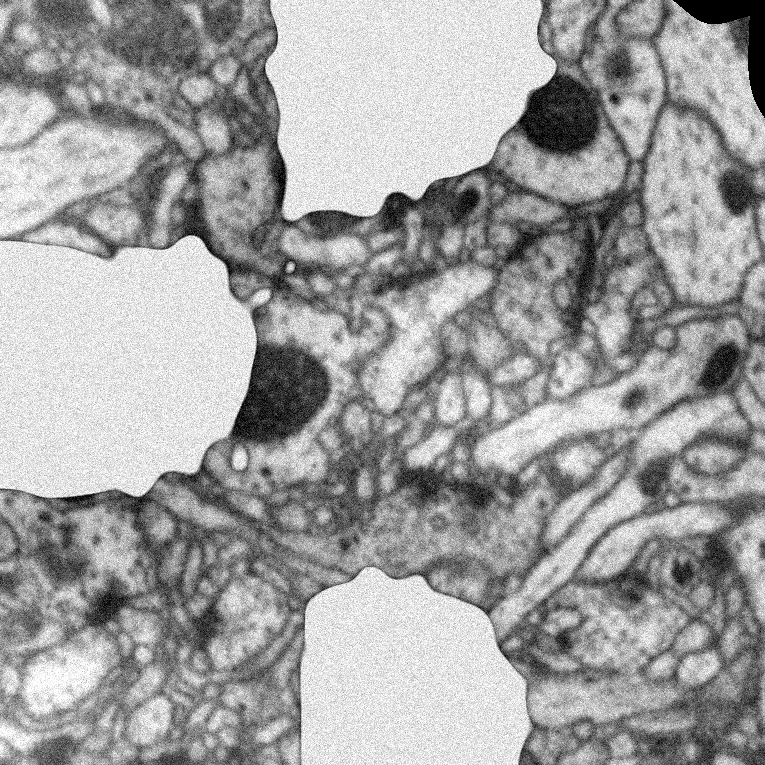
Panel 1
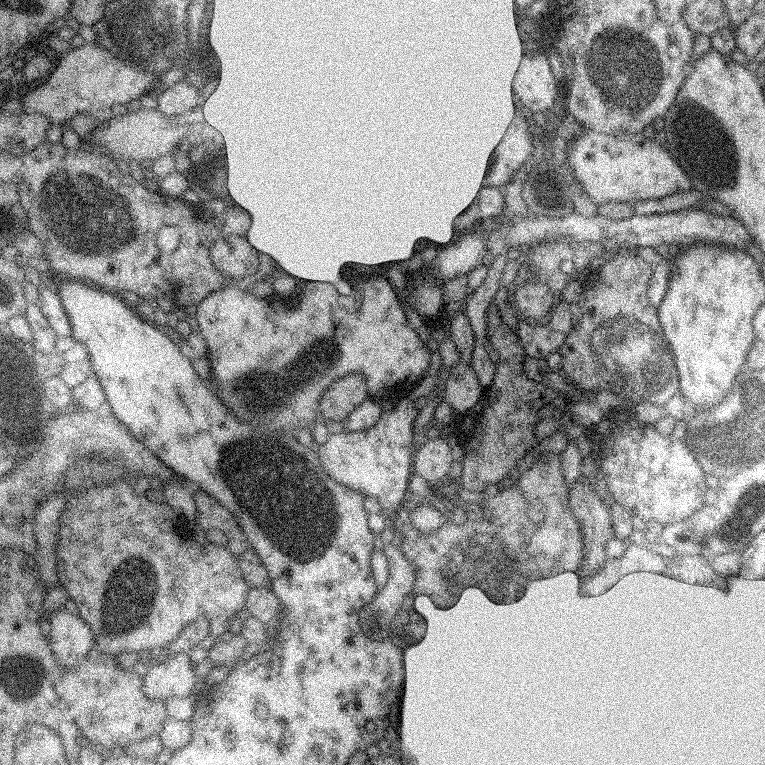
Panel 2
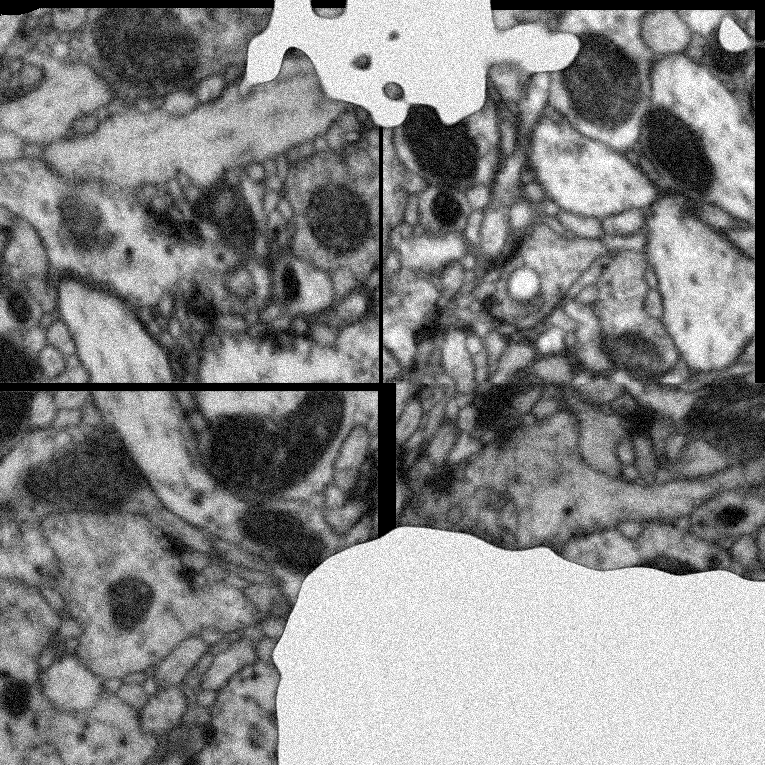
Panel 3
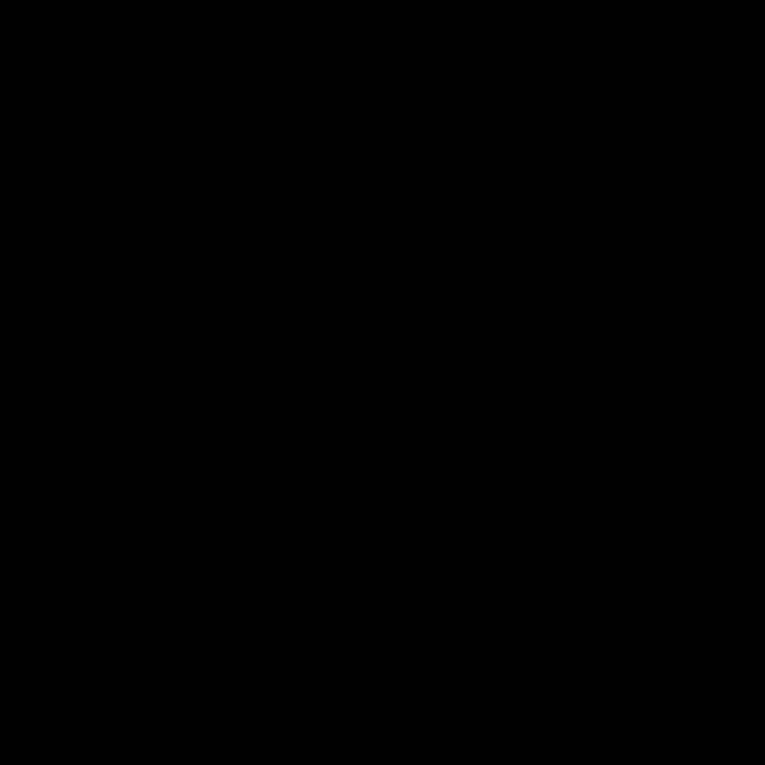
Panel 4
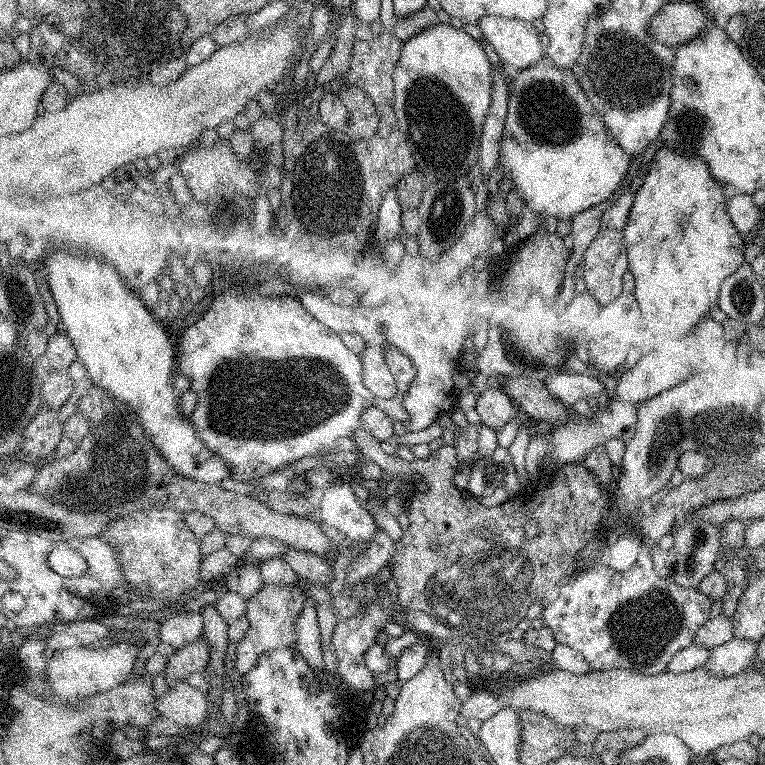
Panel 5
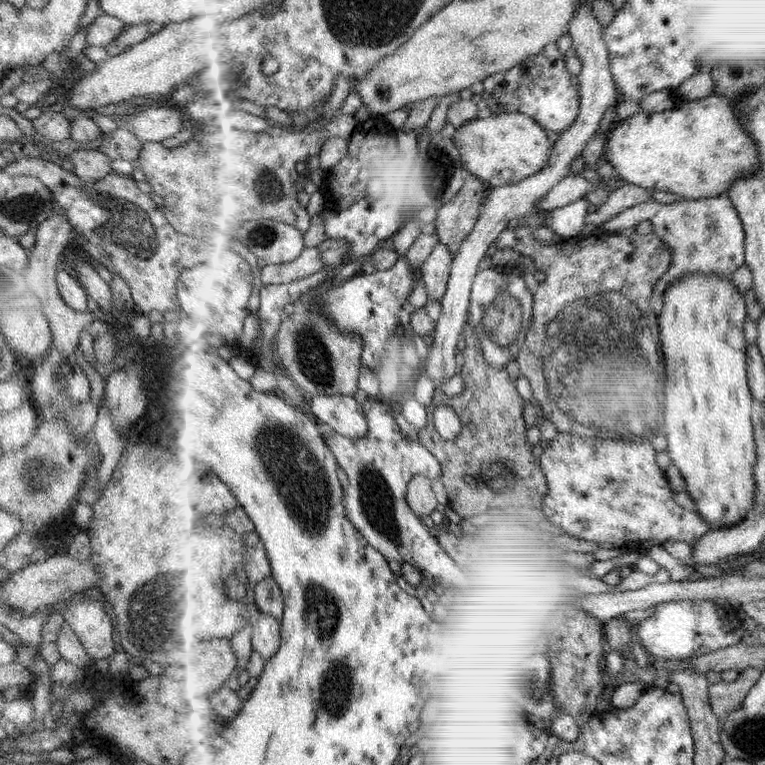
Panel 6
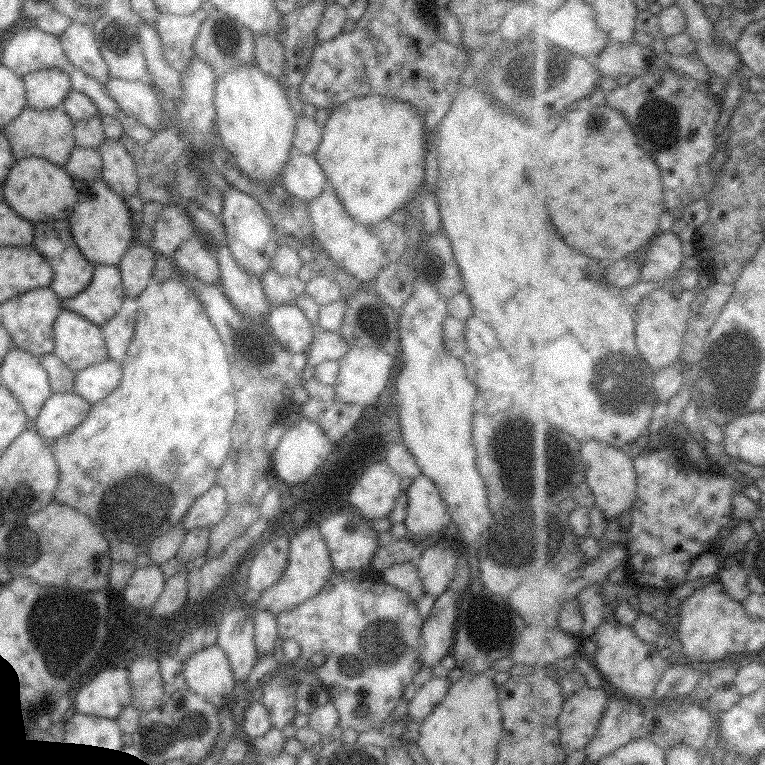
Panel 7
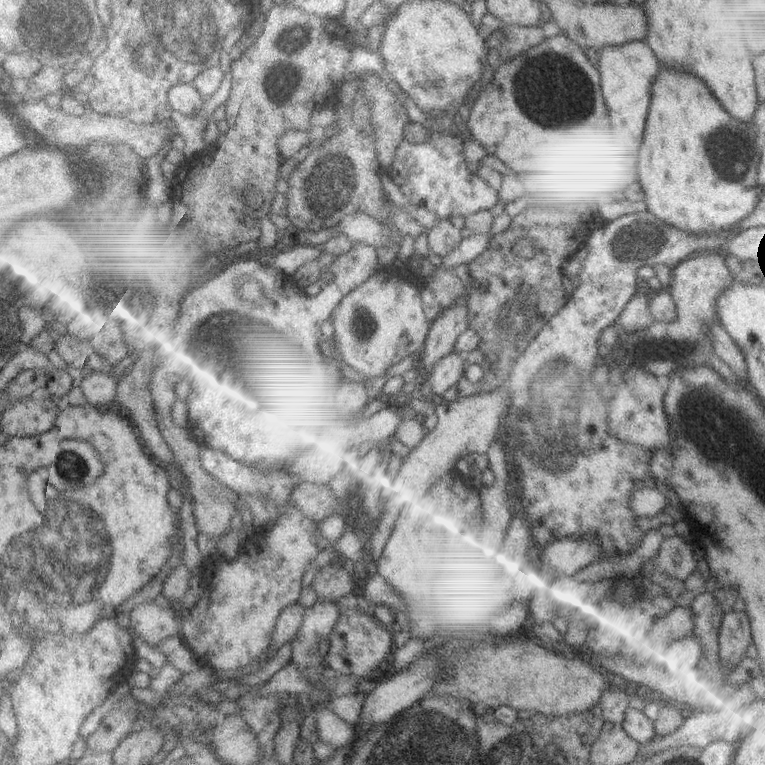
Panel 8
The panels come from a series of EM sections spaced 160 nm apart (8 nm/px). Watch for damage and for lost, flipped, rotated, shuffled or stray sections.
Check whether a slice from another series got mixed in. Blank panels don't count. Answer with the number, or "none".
7

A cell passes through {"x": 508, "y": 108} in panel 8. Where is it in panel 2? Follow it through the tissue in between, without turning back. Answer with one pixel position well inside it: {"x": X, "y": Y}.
{"x": 612, "y": 168}

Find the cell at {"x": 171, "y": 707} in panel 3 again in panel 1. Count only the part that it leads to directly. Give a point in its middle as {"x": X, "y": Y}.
{"x": 151, "y": 724}

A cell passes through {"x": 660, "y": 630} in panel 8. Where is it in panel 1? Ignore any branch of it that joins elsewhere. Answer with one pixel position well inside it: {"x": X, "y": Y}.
{"x": 698, "y": 635}

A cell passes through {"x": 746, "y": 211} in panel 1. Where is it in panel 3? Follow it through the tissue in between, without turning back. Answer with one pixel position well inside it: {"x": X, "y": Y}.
{"x": 711, "y": 288}

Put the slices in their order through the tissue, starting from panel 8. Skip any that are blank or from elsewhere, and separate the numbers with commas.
8, 1, 5, 3, 2, 6

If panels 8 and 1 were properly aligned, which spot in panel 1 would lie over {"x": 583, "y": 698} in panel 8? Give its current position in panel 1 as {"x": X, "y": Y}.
{"x": 557, "y": 708}

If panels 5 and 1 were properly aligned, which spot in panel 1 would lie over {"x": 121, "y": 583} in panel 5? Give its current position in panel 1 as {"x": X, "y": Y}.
{"x": 112, "y": 569}

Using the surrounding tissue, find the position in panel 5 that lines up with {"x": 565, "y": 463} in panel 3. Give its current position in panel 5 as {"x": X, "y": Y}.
{"x": 576, "y": 510}

